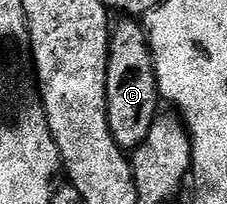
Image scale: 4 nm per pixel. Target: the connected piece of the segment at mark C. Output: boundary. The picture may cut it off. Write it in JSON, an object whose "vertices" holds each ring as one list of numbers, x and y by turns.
{"vertices":[[123,18,120,24,116,23,111,30,111,41,107,51,107,117,109,118,109,130,124,150,134,150,145,142,145,138,151,129,151,123,160,115,161,97,159,83,155,77,155,63,151,57,151,47,147,41,147,29,138,19]]}

